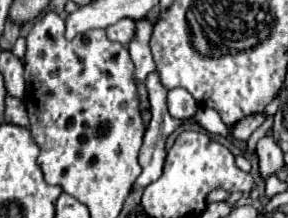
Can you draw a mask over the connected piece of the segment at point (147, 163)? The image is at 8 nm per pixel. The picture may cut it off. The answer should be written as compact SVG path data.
M150 73L146 79L146 87L150 93L150 105L152 105L152 121L148 131L144 133L144 141L138 153L138 163L142 165L140 177L134 181L132 191L144 189L152 181L156 181L162 175L162 165L166 157L166 139L168 135L182 123L174 117L170 117L166 107L166 89L158 81L158 73Z

